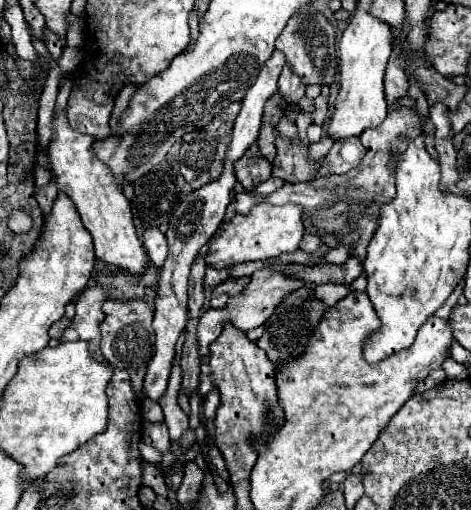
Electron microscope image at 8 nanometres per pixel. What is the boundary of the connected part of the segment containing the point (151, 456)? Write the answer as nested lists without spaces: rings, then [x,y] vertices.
[[[139,441],[139,453],[145,461],[151,461],[151,463],[157,463],[159,461],[159,453],[155,453],[153,445],[149,441]]]

